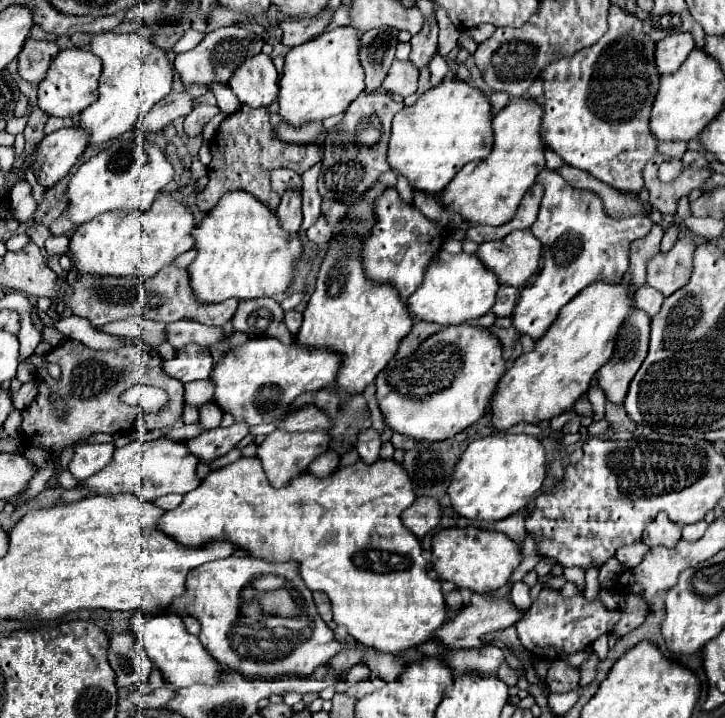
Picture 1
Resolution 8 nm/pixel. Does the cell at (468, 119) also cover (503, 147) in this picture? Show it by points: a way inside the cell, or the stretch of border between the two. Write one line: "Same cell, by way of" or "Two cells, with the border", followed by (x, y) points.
Two cells, with the border (440, 194), (465, 165), (482, 161), (491, 154), (495, 140), (493, 131), (494, 116)

